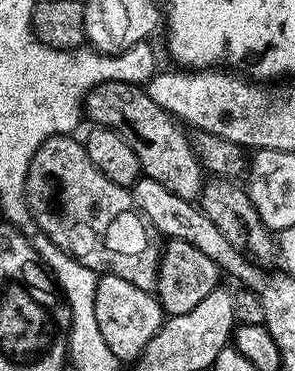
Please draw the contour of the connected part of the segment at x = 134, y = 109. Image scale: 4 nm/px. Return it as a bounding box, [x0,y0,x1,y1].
[83,82,203,202]

